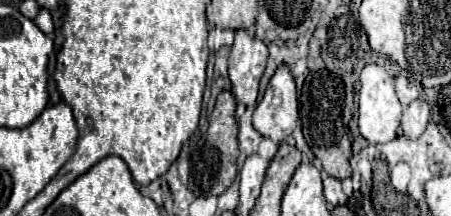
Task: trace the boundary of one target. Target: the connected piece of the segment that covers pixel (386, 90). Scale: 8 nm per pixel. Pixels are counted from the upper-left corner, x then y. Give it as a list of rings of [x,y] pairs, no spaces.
[[[367,63],[359,75],[359,131],[369,143],[387,143],[397,137],[401,123],[401,103],[395,95],[393,77],[377,63]]]

